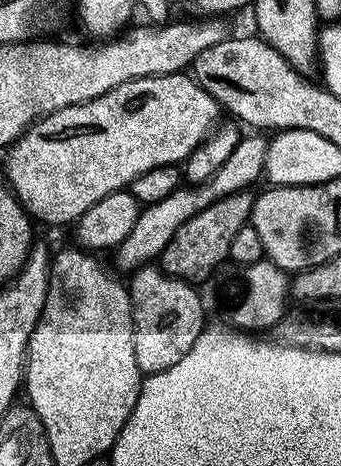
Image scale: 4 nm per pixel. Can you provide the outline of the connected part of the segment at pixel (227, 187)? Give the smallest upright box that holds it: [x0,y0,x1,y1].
[113,132,268,270]

